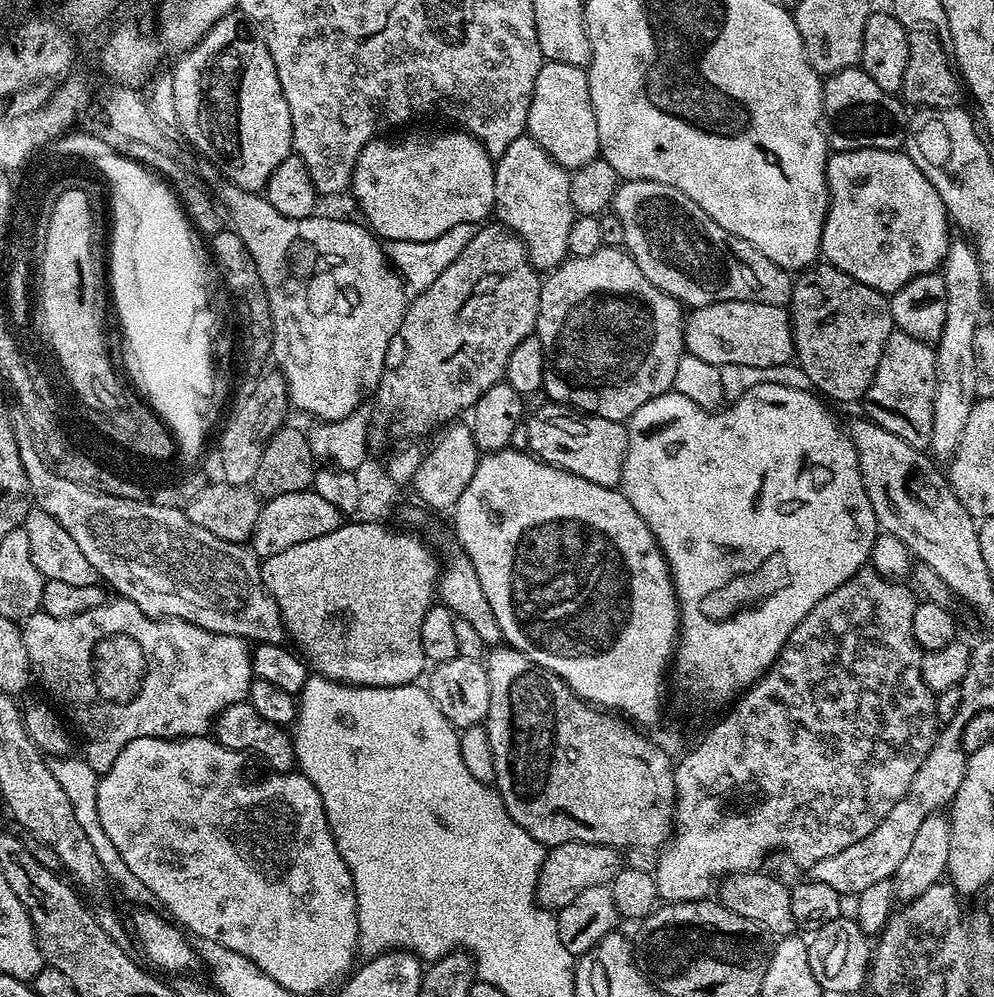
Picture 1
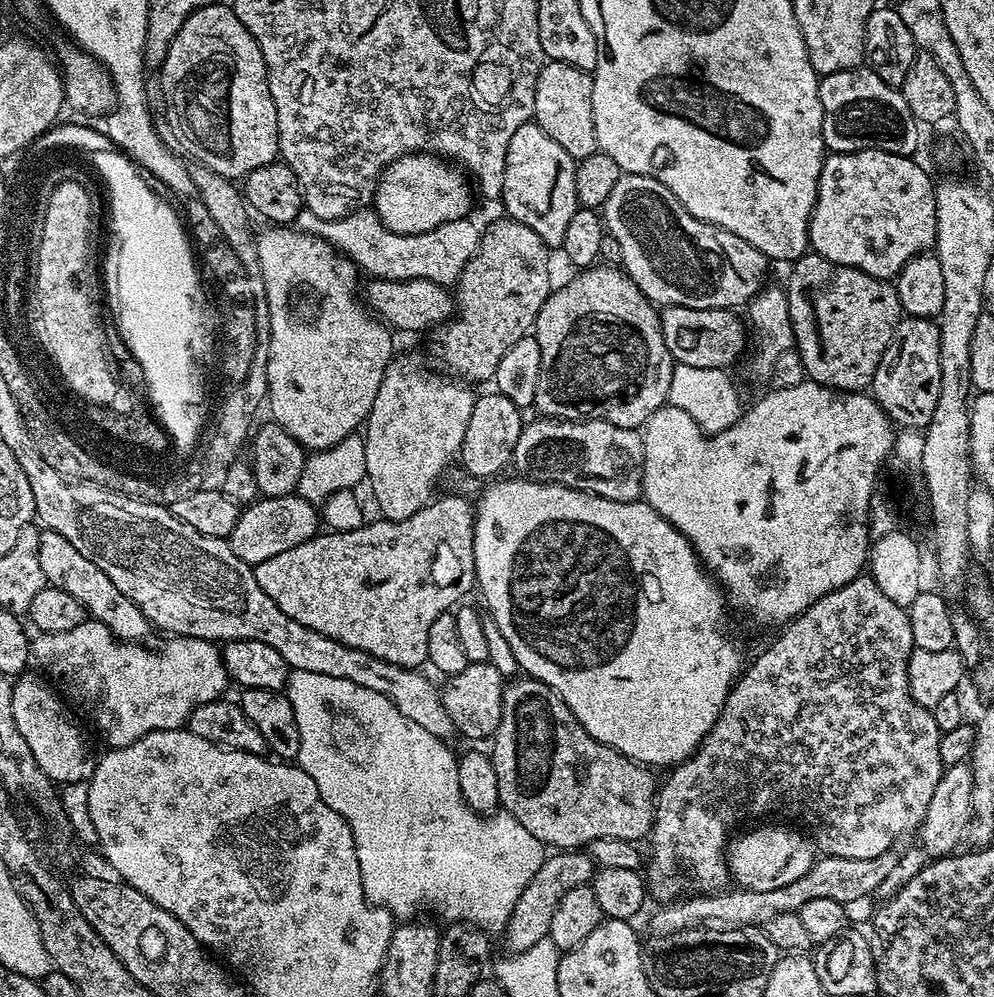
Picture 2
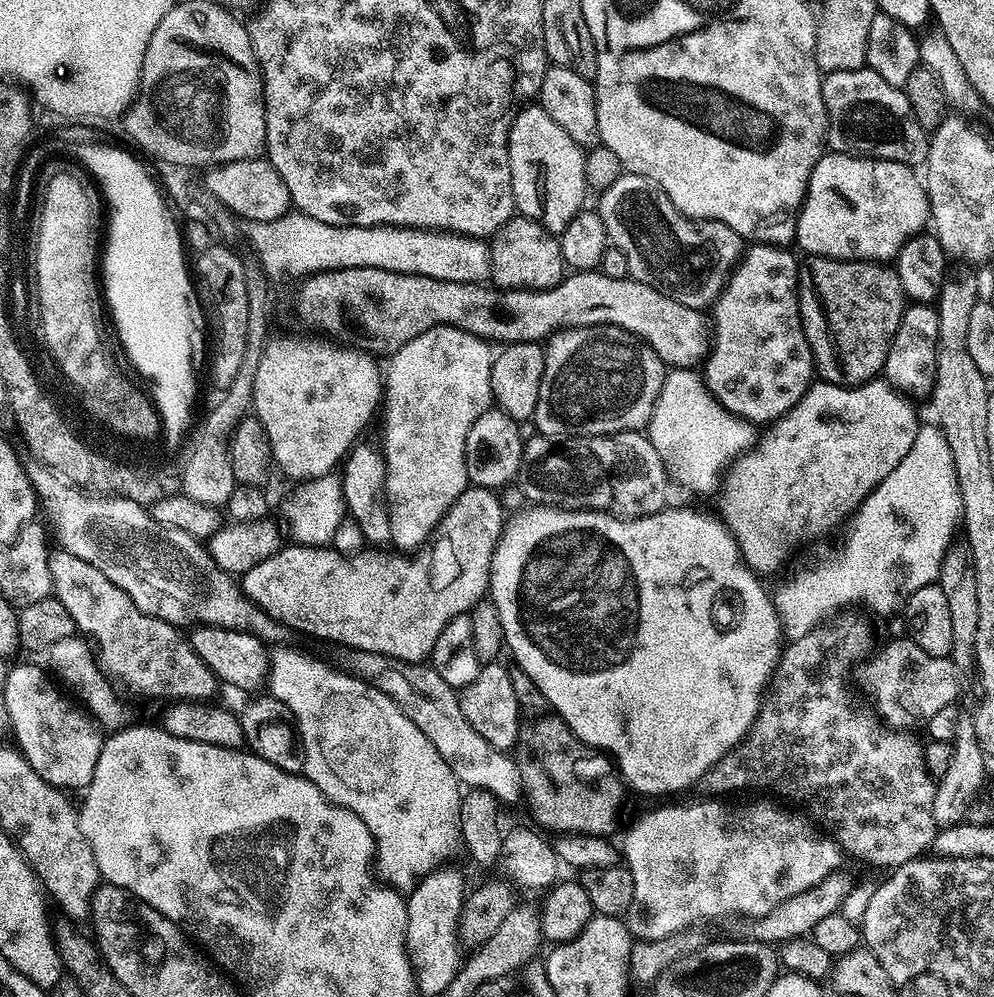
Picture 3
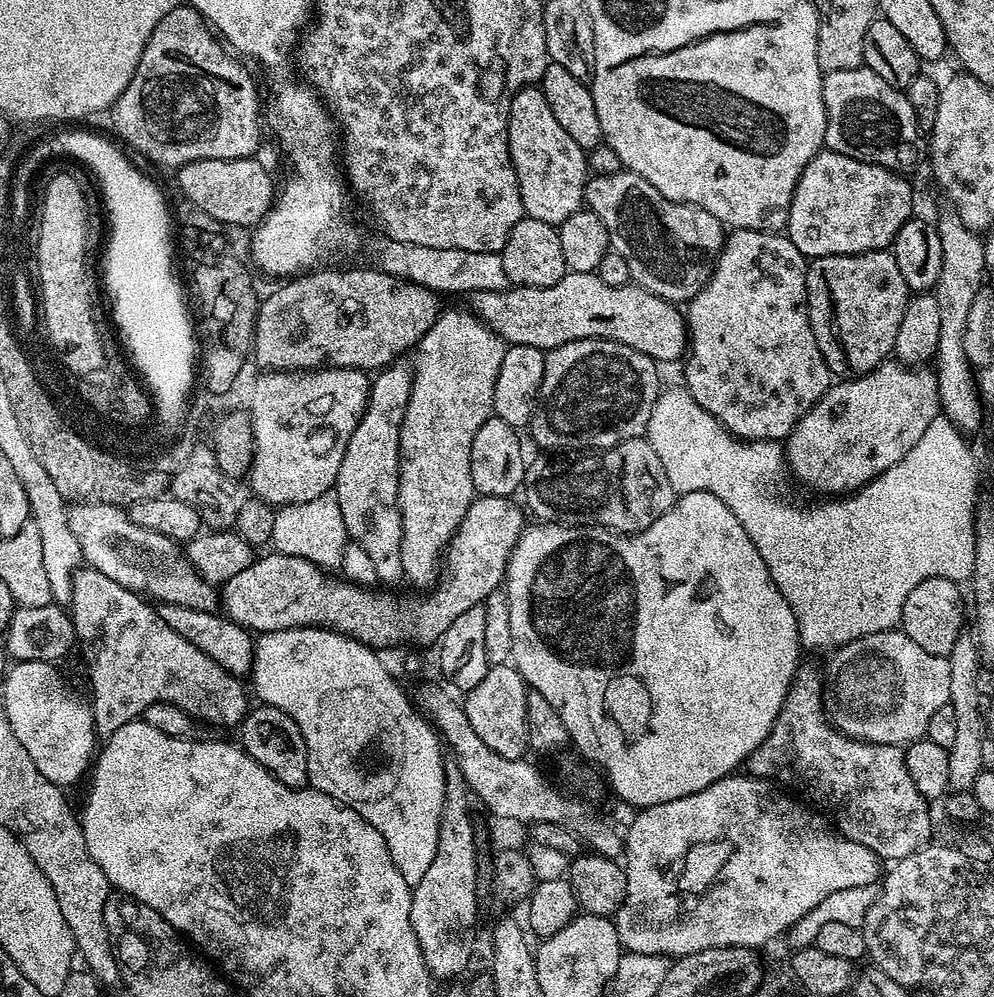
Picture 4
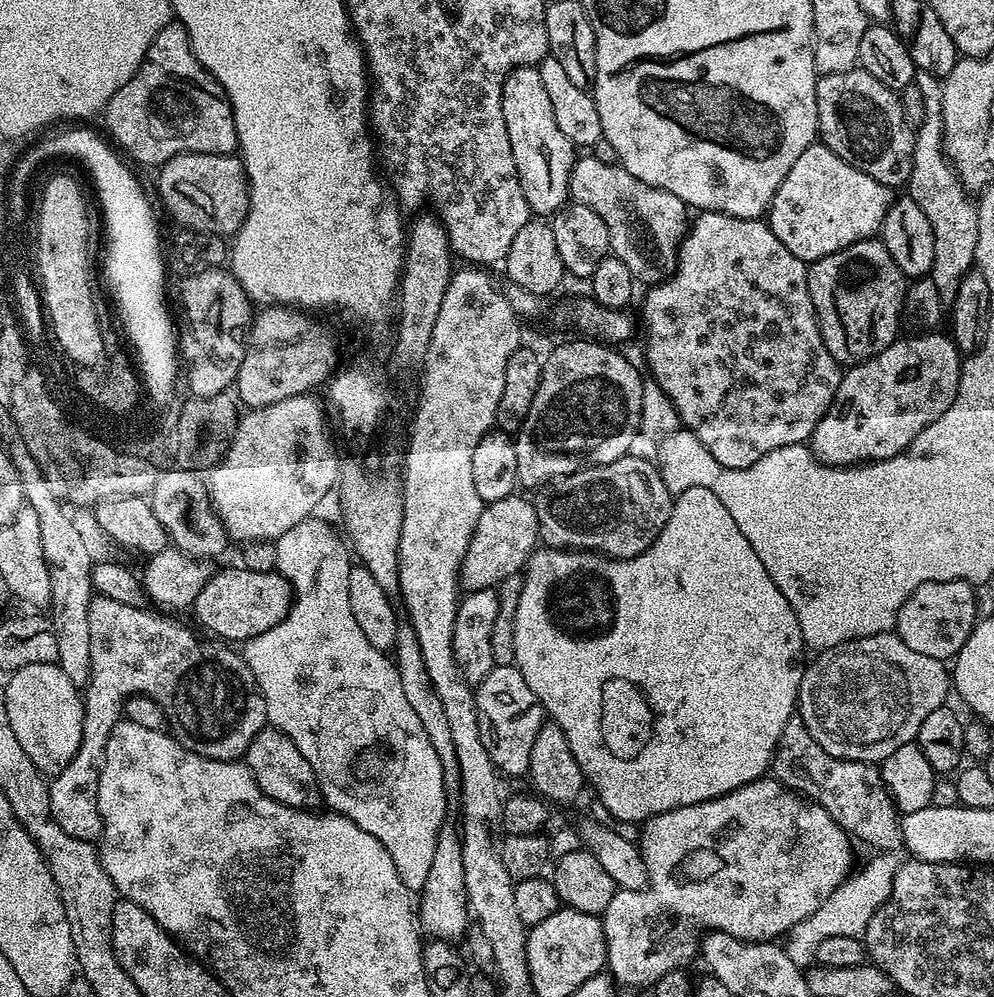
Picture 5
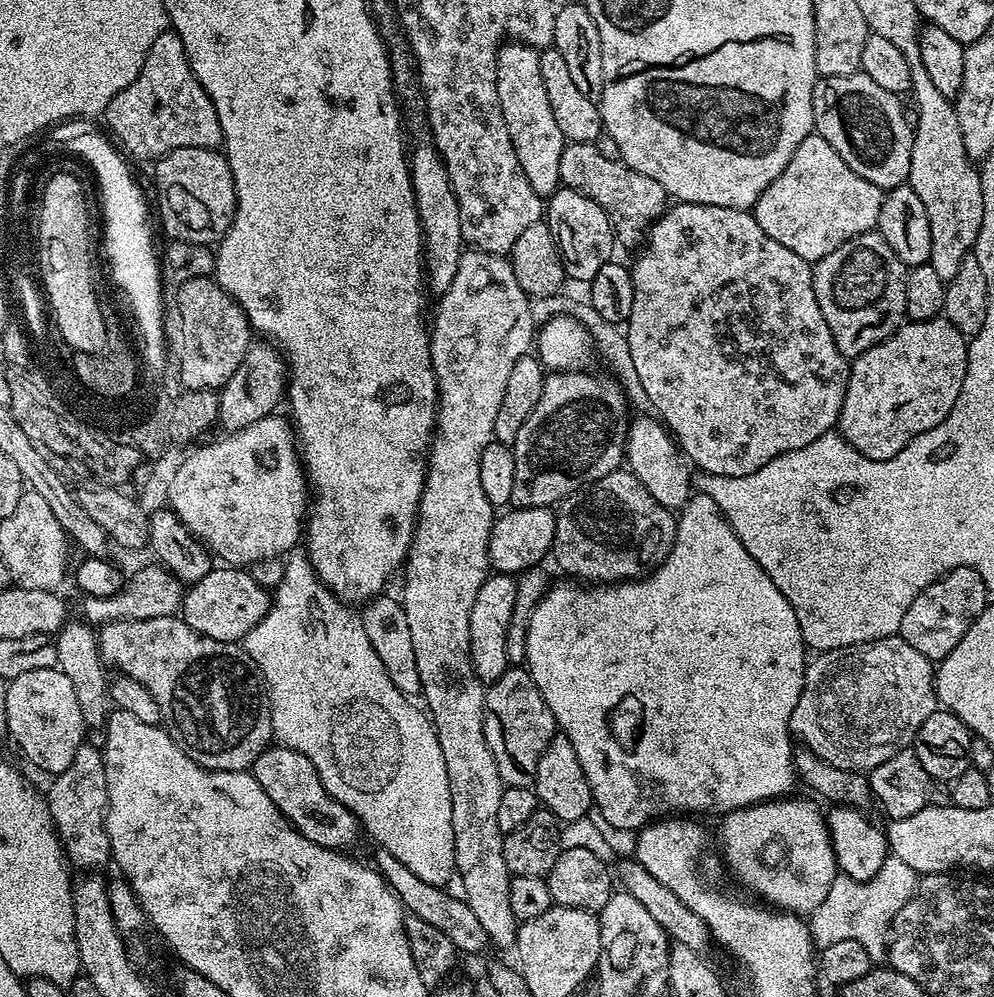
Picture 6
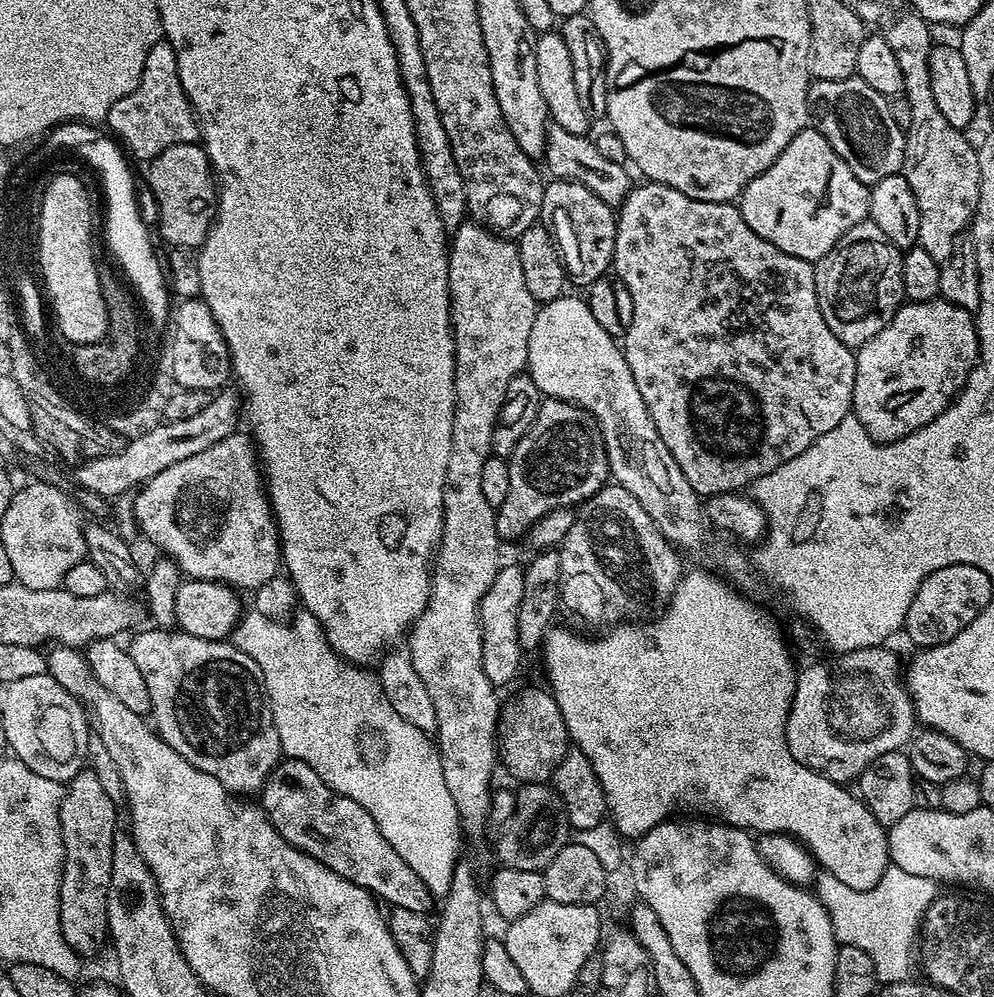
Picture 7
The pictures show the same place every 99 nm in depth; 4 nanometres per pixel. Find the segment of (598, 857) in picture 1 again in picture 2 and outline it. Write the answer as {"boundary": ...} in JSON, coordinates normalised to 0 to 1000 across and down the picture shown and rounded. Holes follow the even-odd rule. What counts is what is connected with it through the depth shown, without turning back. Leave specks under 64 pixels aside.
{"boundary":[[[563,853],[547,862],[541,876],[537,877],[532,889],[529,889],[525,898],[518,906],[513,917],[511,927],[505,936],[505,942],[515,950],[516,956],[527,955],[537,949],[542,943],[551,938],[553,921],[561,911],[562,905],[581,889],[592,887],[598,878],[598,868],[595,859],[588,853]]]}

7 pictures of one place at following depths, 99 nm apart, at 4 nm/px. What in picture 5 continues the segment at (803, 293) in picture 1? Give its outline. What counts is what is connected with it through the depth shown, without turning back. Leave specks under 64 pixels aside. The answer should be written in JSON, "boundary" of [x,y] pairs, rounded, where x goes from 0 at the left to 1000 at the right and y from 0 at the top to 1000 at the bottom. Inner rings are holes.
{"boundary":[[[888,240],[868,241],[813,265],[813,290],[825,324],[827,343],[846,367],[888,355],[906,336],[909,293],[914,282],[895,259]]]}

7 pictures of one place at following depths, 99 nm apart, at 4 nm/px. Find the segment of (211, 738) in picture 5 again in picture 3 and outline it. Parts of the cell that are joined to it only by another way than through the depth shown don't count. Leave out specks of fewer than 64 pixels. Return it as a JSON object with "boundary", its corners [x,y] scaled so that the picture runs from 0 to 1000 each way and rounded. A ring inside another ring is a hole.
{"boundary":[[[63,552],[49,553],[50,580],[52,581],[52,597],[74,620],[77,635],[84,636],[95,647],[99,655],[101,669],[116,683],[122,682],[133,693],[143,698],[170,698],[170,703],[204,702],[208,703],[219,691],[219,683],[207,664],[195,656],[190,639],[175,626],[160,622],[157,618],[147,616],[135,608],[135,604],[103,572],[91,568],[91,564],[82,564],[82,560],[74,560],[74,556]]]}

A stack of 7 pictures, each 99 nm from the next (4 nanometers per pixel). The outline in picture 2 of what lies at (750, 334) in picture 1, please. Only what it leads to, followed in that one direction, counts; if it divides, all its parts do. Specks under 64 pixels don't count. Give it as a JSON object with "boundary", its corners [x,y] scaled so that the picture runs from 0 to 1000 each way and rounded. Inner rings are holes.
{"boundary":[[[681,305],[669,308],[664,313],[664,326],[666,337],[670,339],[670,351],[674,351],[680,365],[735,370],[735,365],[747,355],[753,337],[755,345],[754,330],[749,322],[745,318],[744,322],[740,316],[734,309],[702,311]]]}

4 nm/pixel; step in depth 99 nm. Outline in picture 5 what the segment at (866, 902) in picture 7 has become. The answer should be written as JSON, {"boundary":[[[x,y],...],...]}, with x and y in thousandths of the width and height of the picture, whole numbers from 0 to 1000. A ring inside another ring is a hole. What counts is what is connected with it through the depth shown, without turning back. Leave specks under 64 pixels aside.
{"boundary":[[[900,858],[878,859],[881,860],[870,871],[862,870],[852,883],[848,883],[839,893],[839,897],[835,897],[835,901],[831,901],[831,905],[827,905],[827,909],[819,913],[819,917],[815,917],[792,935],[787,948],[800,969],[809,973],[820,968],[823,949],[827,949],[831,941],[843,941],[843,937],[868,940],[872,936],[878,917],[895,901],[903,874],[903,863],[897,860]]]}

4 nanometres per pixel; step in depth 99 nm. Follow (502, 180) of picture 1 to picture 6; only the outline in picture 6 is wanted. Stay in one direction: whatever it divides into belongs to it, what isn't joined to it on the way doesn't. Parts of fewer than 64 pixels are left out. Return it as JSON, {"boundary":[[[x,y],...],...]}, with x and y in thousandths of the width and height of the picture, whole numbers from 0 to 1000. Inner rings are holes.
{"boundary":[[[518,42],[504,44],[503,50],[499,54],[499,85],[501,86],[501,102],[505,106],[505,118],[509,118],[509,126],[513,130],[513,142],[517,142],[517,154],[521,154],[521,166],[525,166],[525,175],[529,177],[529,183],[533,183],[535,190],[545,199],[550,199],[560,189],[564,188],[561,162],[565,162],[565,150],[569,141],[565,130],[561,130],[561,122],[557,122],[557,110],[553,110],[553,98],[549,98],[549,86],[545,83],[545,70],[543,69],[543,52],[538,48],[534,48],[531,44],[521,44]]]}

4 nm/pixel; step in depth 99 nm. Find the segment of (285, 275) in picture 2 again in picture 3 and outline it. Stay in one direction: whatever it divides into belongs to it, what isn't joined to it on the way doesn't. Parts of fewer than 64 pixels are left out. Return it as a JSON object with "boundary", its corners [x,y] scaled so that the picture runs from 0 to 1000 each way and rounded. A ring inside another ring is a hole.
{"boundary":[[[282,337],[271,340],[264,359],[260,363],[260,375],[256,375],[256,395],[254,396],[254,409],[256,415],[264,423],[264,427],[268,431],[268,439],[274,448],[274,459],[279,470],[282,469],[288,476],[294,480],[294,483],[303,481],[315,481],[321,477],[331,476],[335,472],[334,469],[343,464],[354,452],[356,446],[363,440],[362,437],[366,433],[366,428],[374,421],[374,416],[379,416],[380,410],[384,405],[384,369],[377,365],[375,358],[371,354],[363,351],[358,347],[349,347],[345,349],[342,343],[330,341],[313,341],[310,337]]]}

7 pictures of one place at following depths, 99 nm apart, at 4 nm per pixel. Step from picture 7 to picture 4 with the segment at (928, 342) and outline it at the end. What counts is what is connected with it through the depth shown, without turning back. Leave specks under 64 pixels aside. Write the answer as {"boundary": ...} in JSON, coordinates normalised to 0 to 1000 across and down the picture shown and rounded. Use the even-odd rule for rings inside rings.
{"boundary":[[[890,363],[859,381],[846,380],[799,427],[791,442],[791,469],[813,489],[829,493],[830,498],[844,499],[870,489],[895,467],[907,463],[928,439],[932,427],[947,416],[944,383],[937,372],[926,367],[910,367],[904,363]]]}

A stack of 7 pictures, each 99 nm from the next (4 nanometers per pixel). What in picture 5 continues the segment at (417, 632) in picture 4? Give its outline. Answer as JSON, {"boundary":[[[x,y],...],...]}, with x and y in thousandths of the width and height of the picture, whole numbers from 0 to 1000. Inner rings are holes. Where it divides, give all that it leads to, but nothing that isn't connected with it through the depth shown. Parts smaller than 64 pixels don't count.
{"boundary":[[[527,495],[501,499],[501,504],[487,507],[471,554],[467,557],[467,566],[463,569],[463,584],[471,594],[499,590],[507,581],[522,575],[535,555],[540,553],[545,539],[539,507],[532,498],[530,502],[523,496]],[[244,568],[218,573],[203,588],[195,607],[195,615],[205,630],[214,634],[214,639],[225,644],[244,644],[262,638],[272,628],[280,628],[294,611],[294,587],[281,574],[261,574]]]}

